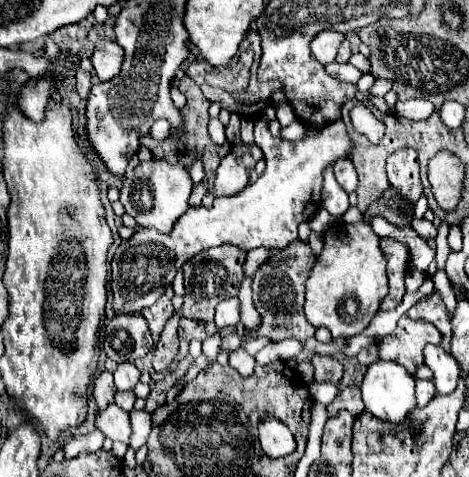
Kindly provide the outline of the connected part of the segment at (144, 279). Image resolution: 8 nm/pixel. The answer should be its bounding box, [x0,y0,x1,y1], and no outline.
[111,117,355,313]

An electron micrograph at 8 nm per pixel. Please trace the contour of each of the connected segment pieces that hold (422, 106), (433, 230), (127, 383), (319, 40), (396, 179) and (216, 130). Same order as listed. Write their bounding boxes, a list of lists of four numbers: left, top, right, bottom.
[[395,99,435,121],[411,218,437,241],[115,363,139,389],[311,31,343,65],[387,149,423,203],[209,119,227,145]]

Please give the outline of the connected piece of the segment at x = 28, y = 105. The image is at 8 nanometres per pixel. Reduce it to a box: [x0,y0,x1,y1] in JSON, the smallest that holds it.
[19,77,53,121]

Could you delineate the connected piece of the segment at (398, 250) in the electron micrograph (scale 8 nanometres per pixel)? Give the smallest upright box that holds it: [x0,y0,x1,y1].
[381,237,409,311]

